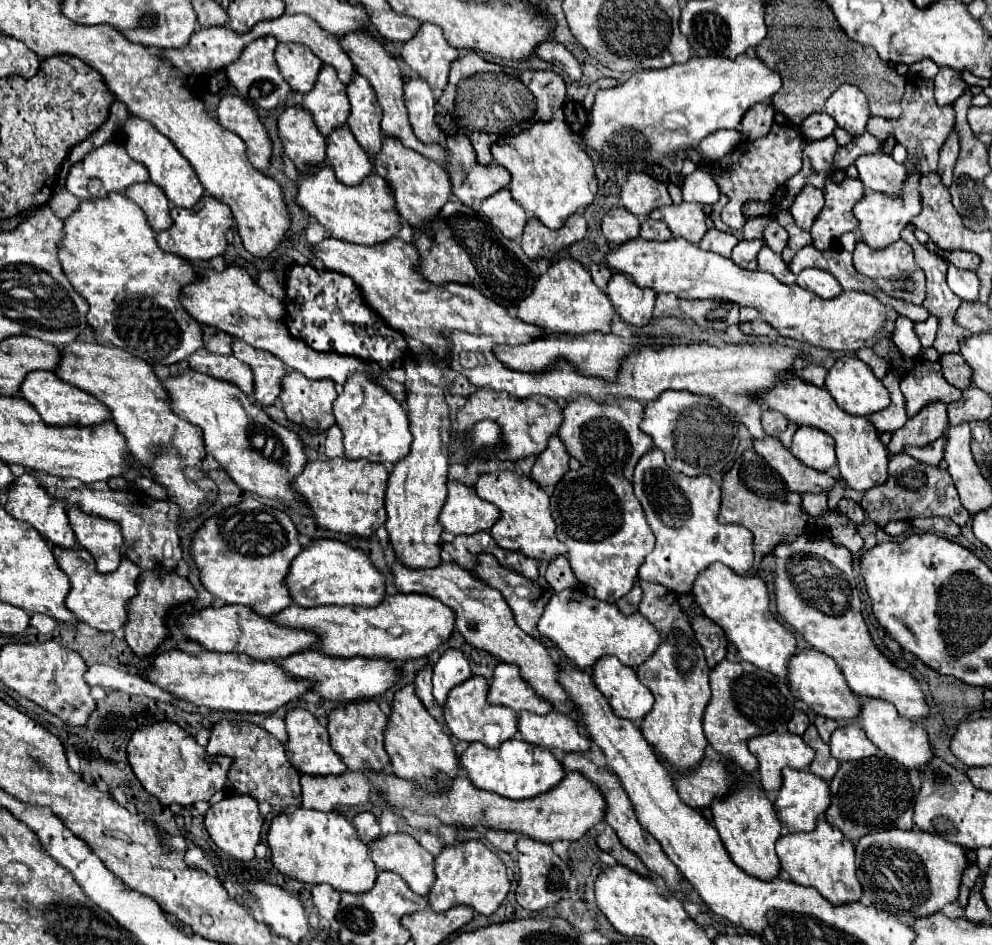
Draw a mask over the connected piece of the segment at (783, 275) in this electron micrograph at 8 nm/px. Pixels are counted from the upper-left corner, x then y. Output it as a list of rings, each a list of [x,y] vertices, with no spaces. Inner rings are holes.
[[[764,245],[758,253],[758,269],[772,273],[778,281],[782,281],[786,285],[792,285],[796,281],[796,275],[788,269],[788,265],[782,261],[782,257],[778,253],[774,253],[768,245]]]

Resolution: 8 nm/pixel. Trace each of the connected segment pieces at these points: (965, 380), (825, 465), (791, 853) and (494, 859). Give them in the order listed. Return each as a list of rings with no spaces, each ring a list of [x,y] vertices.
[[[958,353],[942,355],[940,365],[942,365],[942,371],[944,371],[944,379],[946,379],[952,387],[964,391],[964,389],[968,389],[968,387],[972,385],[972,369],[970,369],[970,365],[964,361],[962,355],[958,355]]]
[[[802,425],[794,433],[794,441],[792,441],[790,451],[806,467],[816,469],[816,471],[828,471],[836,463],[834,439],[828,433],[818,431],[816,427]]]
[[[824,819],[812,833],[790,833],[776,843],[780,867],[790,873],[792,881],[804,887],[814,887],[824,899],[834,905],[854,903],[862,897],[862,887],[856,877],[854,843],[842,835],[842,831],[830,827]]]
[[[466,841],[462,845],[448,845],[436,857],[436,883],[428,895],[428,903],[436,913],[444,913],[456,905],[468,905],[480,915],[492,915],[510,891],[506,879],[506,865],[496,853],[480,841]]]

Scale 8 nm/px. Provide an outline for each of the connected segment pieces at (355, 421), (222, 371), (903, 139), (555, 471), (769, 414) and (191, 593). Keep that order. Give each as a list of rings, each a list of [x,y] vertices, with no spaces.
[[[354,373],[348,377],[342,393],[334,401],[336,425],[344,435],[344,457],[366,459],[372,463],[398,463],[410,453],[412,433],[404,407],[384,391],[370,375]]]
[[[202,349],[202,351],[196,351],[194,355],[190,355],[188,363],[190,363],[190,367],[194,371],[200,371],[200,373],[224,379],[228,383],[234,383],[248,397],[254,395],[254,375],[252,375],[252,369],[246,363],[238,361],[234,355],[222,357],[222,355],[214,355],[214,353],[208,353],[206,349]]]
[[[910,75],[906,81],[906,93],[902,97],[902,115],[898,119],[882,119],[872,117],[866,125],[866,131],[874,135],[880,143],[884,143],[888,137],[894,137],[896,143],[902,143],[908,151],[906,167],[918,169],[920,173],[936,171],[938,169],[938,153],[942,143],[946,141],[948,133],[954,127],[954,109],[952,107],[938,107],[934,103],[932,95],[932,79],[924,79],[918,75]]]
[[[558,435],[550,437],[550,443],[546,447],[546,451],[542,451],[532,467],[532,477],[540,487],[548,487],[548,485],[556,485],[562,475],[568,471],[568,461],[570,455],[562,443],[562,439]]]
[[[764,409],[762,411],[762,427],[764,427],[766,435],[778,437],[788,427],[788,419],[782,413],[778,413],[778,411]]]
[[[144,571],[138,579],[138,595],[128,603],[128,623],[124,625],[126,643],[130,649],[142,659],[152,655],[166,639],[168,639],[168,627],[166,627],[166,615],[172,607],[194,601],[198,593],[190,585],[188,579],[178,577],[176,573],[158,575],[156,571]]]

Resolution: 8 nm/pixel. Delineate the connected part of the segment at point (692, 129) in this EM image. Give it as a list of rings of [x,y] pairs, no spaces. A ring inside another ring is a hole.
[[[738,55],[736,59],[726,59],[726,57],[692,57],[688,63],[682,63],[682,65],[670,65],[666,69],[656,69],[656,71],[638,71],[624,85],[618,85],[618,87],[612,87],[612,89],[604,89],[604,91],[596,93],[596,103],[594,103],[592,113],[590,113],[590,125],[588,125],[586,133],[584,133],[584,143],[588,147],[592,147],[600,155],[600,159],[604,161],[606,167],[616,167],[616,169],[624,169],[624,171],[644,171],[646,167],[654,165],[658,159],[676,155],[676,151],[680,151],[682,147],[698,145],[706,135],[710,135],[710,133],[714,133],[718,129],[740,129],[740,121],[742,121],[744,113],[752,105],[768,101],[774,93],[780,91],[780,87],[782,87],[780,73],[770,69],[770,67],[766,67],[762,63],[762,59],[748,57],[748,55]]]

